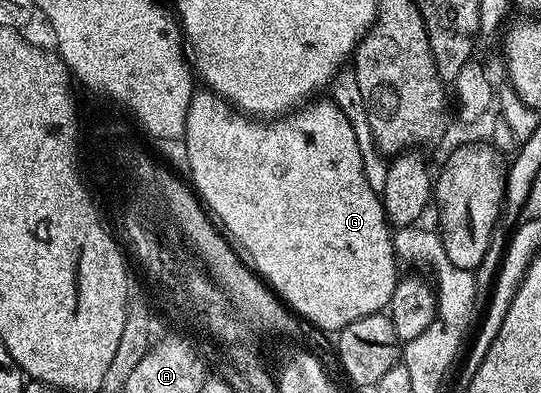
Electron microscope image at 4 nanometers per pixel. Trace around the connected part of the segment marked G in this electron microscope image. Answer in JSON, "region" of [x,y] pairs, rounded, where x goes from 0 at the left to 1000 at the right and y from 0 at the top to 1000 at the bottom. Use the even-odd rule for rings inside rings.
{"region":[[[370,229],[357,242],[351,260],[336,369],[340,366],[342,382],[348,384],[348,427],[355,435],[355,453],[351,450],[355,478],[366,491],[384,539],[407,570],[414,567],[414,575],[410,573],[412,588],[451,641],[458,639],[458,646],[455,644],[457,659],[470,674],[471,690],[494,715],[503,740],[521,758],[525,774],[549,807],[564,804],[573,822],[586,824],[588,832],[621,850],[641,824],[652,824],[658,814],[688,804],[693,794],[710,794],[715,786],[732,735],[736,654],[732,631],[725,623],[728,590],[710,545],[710,511],[704,491],[693,489],[684,473],[684,463],[677,463],[669,392],[662,382],[662,351],[654,351],[654,326],[647,321],[640,290],[632,290],[628,272],[614,262],[612,252],[599,249],[593,265],[584,262],[575,262],[512,310],[490,313],[495,318],[486,326],[481,318],[486,313],[471,310],[457,293],[431,280],[420,262],[407,254],[397,234]]]}

